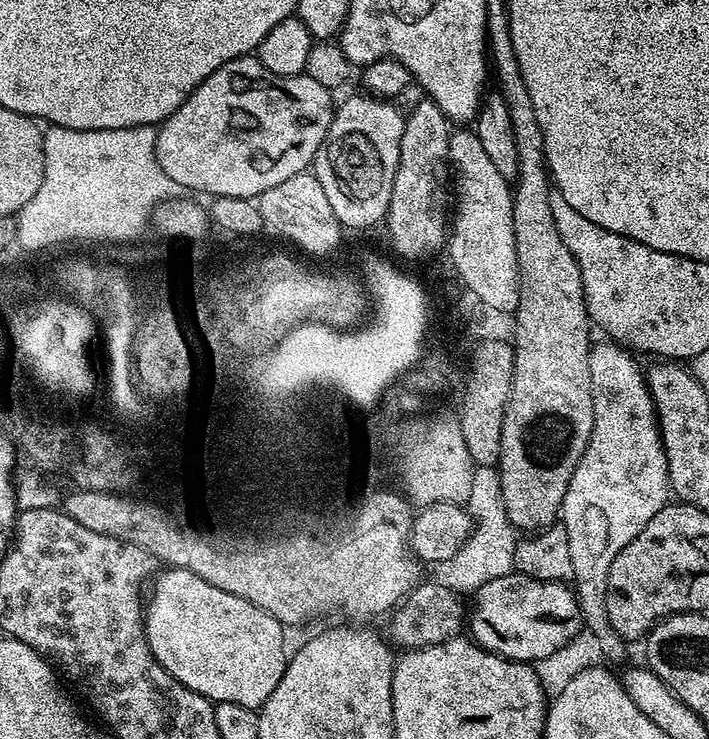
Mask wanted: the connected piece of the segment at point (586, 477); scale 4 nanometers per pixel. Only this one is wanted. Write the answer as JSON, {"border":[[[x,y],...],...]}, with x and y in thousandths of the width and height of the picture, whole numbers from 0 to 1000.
{"border":[[[863,463],[852,464],[858,465],[839,464],[829,475],[838,576],[821,620],[805,643],[788,700],[803,729],[807,796],[817,816],[819,843],[842,863],[850,892],[870,901],[884,890],[887,876],[860,847],[855,821],[855,782],[859,781],[866,755],[906,720],[906,712],[911,712],[922,696],[944,681],[945,656],[925,551],[921,549],[907,499],[900,498],[887,475]]]}

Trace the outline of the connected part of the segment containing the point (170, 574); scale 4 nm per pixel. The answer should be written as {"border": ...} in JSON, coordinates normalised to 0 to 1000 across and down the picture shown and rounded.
{"border":[[[237,769],[228,774],[219,781],[220,792],[214,796],[214,808],[207,808],[203,829],[203,857],[220,894],[257,923],[257,928],[305,953],[336,950],[336,955],[367,959],[375,945],[381,945],[381,934],[392,928],[392,917],[398,917],[406,900],[408,884],[401,882],[402,846],[375,831],[375,825],[364,825],[364,820],[347,815],[347,809],[296,793],[296,788],[279,782],[279,777],[264,769]]]}

